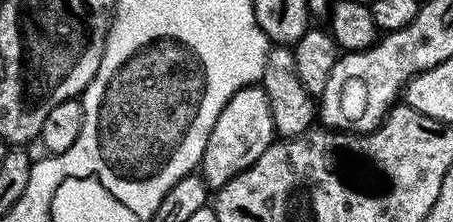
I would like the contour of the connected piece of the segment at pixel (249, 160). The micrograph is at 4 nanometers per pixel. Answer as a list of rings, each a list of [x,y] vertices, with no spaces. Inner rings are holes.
[[[259,85],[248,86],[226,108],[222,108],[222,116],[218,116],[218,124],[214,124],[214,132],[210,132],[210,140],[206,144],[204,161],[202,163],[202,177],[209,191],[219,192],[234,176],[242,176],[277,141],[278,135],[274,128],[274,116],[270,112],[270,100],[266,92]]]

